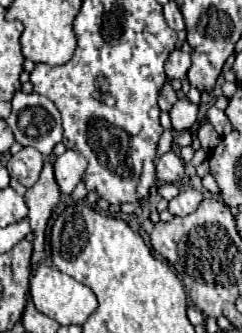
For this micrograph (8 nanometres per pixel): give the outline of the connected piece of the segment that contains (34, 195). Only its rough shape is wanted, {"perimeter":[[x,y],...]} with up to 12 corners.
{"perimeter":[[51,153],[33,187],[25,193],[33,231],[33,257],[45,257],[45,227],[61,191]]}

